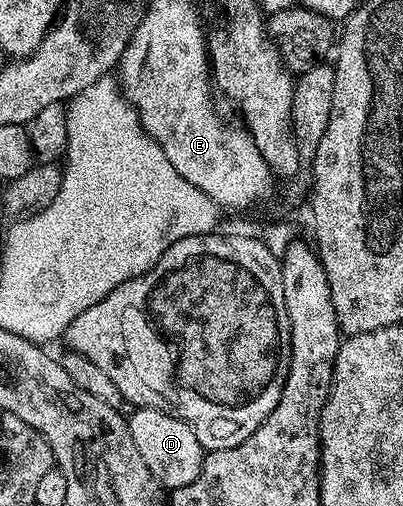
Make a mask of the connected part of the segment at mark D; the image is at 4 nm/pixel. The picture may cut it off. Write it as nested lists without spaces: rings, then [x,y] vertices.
[[[138,407],[127,416],[130,437],[146,461],[146,469],[164,489],[175,489],[190,485],[204,464],[206,454],[191,425],[181,416],[170,411],[159,411],[156,407]]]

